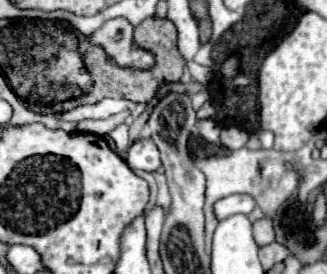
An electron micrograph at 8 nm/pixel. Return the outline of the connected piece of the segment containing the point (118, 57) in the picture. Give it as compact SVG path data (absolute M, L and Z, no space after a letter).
M121 19L121 25L105 25L105 29L99 29L89 39L91 43L101 45L117 65L129 65L129 67L141 67L149 69L153 67L153 55L143 49L135 49L131 43L133 27L129 21Z

